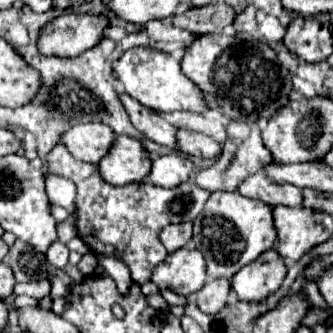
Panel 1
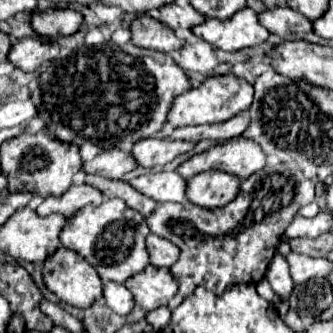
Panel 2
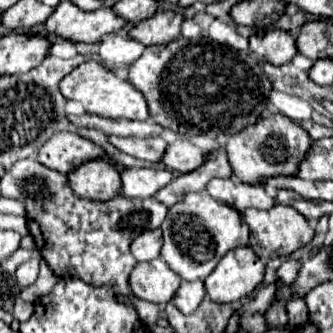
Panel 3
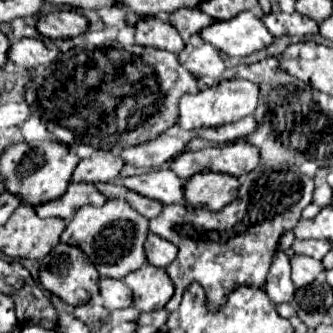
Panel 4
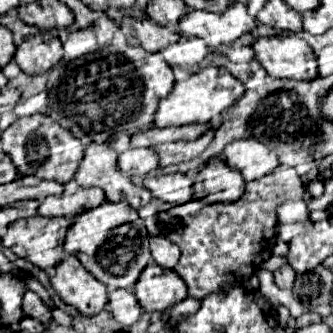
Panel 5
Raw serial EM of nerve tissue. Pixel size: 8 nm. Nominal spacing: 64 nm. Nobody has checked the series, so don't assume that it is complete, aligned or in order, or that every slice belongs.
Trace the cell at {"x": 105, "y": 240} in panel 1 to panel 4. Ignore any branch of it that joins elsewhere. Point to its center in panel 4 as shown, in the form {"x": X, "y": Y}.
{"x": 230, "y": 248}

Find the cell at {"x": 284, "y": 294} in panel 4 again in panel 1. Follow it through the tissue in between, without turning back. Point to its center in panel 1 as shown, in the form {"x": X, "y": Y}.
{"x": 57, "y": 256}

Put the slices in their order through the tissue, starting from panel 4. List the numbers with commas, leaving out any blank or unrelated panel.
4, 2, 3, 5, 1

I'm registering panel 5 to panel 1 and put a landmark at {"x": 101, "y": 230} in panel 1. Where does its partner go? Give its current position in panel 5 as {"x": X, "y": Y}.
{"x": 242, "y": 248}

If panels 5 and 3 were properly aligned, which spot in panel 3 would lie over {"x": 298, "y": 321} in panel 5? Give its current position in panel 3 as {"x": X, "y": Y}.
{"x": 12, "y": 316}

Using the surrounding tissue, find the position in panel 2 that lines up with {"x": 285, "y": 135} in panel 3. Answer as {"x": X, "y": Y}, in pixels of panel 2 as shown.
{"x": 24, "y": 142}

